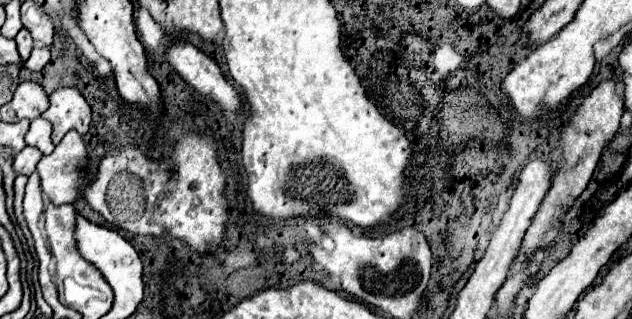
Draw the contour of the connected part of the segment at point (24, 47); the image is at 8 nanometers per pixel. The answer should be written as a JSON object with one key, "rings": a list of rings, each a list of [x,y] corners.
{"rings":[[[20,29],[20,33],[16,35],[16,43],[18,43],[18,51],[22,61],[28,61],[30,51],[32,51],[32,35],[28,33],[28,29]]]}

